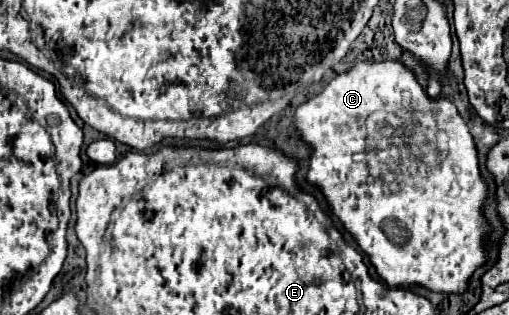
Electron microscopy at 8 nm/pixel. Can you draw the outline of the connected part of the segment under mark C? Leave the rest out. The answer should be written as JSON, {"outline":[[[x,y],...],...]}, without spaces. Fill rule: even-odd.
{"outline":[[[395,61],[359,63],[351,71],[335,77],[331,81],[331,85],[327,85],[323,89],[323,93],[319,93],[317,97],[299,105],[295,111],[293,125],[297,127],[301,137],[307,143],[311,143],[311,147],[313,147],[313,155],[311,155],[309,171],[307,171],[307,181],[321,189],[321,193],[325,195],[325,199],[331,207],[331,213],[343,223],[343,227],[355,237],[359,247],[369,255],[379,277],[387,285],[403,287],[403,285],[419,283],[431,291],[441,291],[441,293],[463,293],[467,289],[467,283],[469,283],[473,271],[485,263],[483,239],[489,235],[489,227],[481,215],[481,207],[483,207],[483,201],[487,197],[487,185],[479,173],[479,161],[477,161],[477,149],[475,149],[473,137],[471,137],[465,121],[459,117],[455,105],[449,99],[443,99],[443,97],[429,99],[427,93],[421,89],[421,85],[415,81],[413,73],[409,69],[405,69],[401,63],[395,63]]]}

